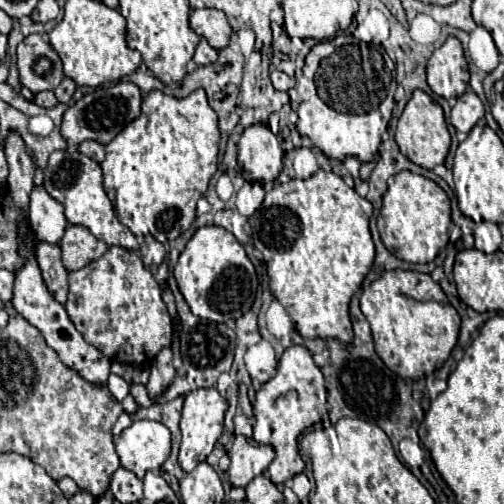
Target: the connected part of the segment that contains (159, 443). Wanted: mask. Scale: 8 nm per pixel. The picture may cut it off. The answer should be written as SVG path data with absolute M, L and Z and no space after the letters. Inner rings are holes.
M134 420L114 444L122 468L144 478L146 472L160 470L170 456L170 430L160 422Z

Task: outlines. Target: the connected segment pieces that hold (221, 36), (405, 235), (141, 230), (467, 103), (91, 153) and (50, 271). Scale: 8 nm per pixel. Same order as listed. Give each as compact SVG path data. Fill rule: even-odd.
M202 8L202 10L192 10L190 14L190 28L208 40L208 44L216 50L222 50L230 44L232 28L224 16L224 12L214 10L214 8Z
M408 170L398 172L384 194L384 206L378 216L378 232L384 246L400 260L412 264L428 264L448 244L448 232L452 226L450 200L446 192L432 180L412 174Z
M152 90L152 92L142 100L142 114L140 114L134 122L130 122L110 144L106 144L106 160L100 164L100 166L102 166L102 172L104 172L104 188L110 192L110 196L114 194L112 204L114 204L118 216L128 218L128 220L120 220L120 222L126 224L136 236L146 236L146 234L150 234L150 236L158 238L158 242L162 242L162 244L174 242L182 232L186 232L186 230L190 228L190 224L194 222L194 218L196 218L196 202L198 202L200 196L204 196L204 192L208 190L208 182L210 182L210 178L212 178L214 172L216 172L218 140L220 140L218 116L216 116L216 112L208 106L204 90L196 90L196 92L192 92L188 98L180 98L180 100L178 100L178 98L172 98L172 96L166 96L166 94L158 92L158 90Z
M466 90L456 106L452 108L452 114L450 114L450 122L452 126L458 130L458 132L464 132L468 134L472 130L472 126L484 116L484 104L482 100L472 92L472 90Z
M86 140L86 142L82 142L82 144L78 146L78 150L80 150L84 156L88 156L88 158L96 160L98 164L104 160L104 146L102 146L100 142L94 142L94 140Z
M38 242L36 258L38 258L38 266L42 270L42 278L44 278L48 292L52 294L52 298L56 302L64 304L66 296L68 296L68 280L66 280L68 272L60 260L60 246L48 244L48 242Z

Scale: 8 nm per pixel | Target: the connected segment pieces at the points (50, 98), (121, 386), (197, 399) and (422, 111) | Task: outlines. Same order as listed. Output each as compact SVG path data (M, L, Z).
M38 92L36 98L34 98L34 102L36 102L40 108L54 108L54 106L58 104L58 100L56 100L56 96L54 96L52 92Z
M112 374L112 376L108 378L108 390L112 392L112 396L114 396L118 402L122 402L122 400L130 394L130 384L128 384L122 376Z
M200 388L200 390L194 390L186 396L184 408L182 408L182 420L180 420L182 442L180 442L180 454L178 454L178 462L184 472L194 470L212 452L214 444L218 442L218 438L224 430L226 408L228 408L226 400L218 394L216 388Z
M414 90L412 98L408 100L400 120L398 120L398 128L396 128L396 144L400 146L400 152L414 164L432 170L438 164L444 164L444 158L448 154L450 148L450 134L446 128L446 120L444 120L444 112L440 108L440 104L432 102L432 98L422 92L422 90Z

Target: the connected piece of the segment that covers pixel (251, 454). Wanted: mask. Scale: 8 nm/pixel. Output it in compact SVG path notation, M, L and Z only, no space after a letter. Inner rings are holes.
M236 436L232 448L228 450L232 460L228 478L232 486L246 486L252 478L262 474L274 458L274 448L270 444L258 444L248 436Z

